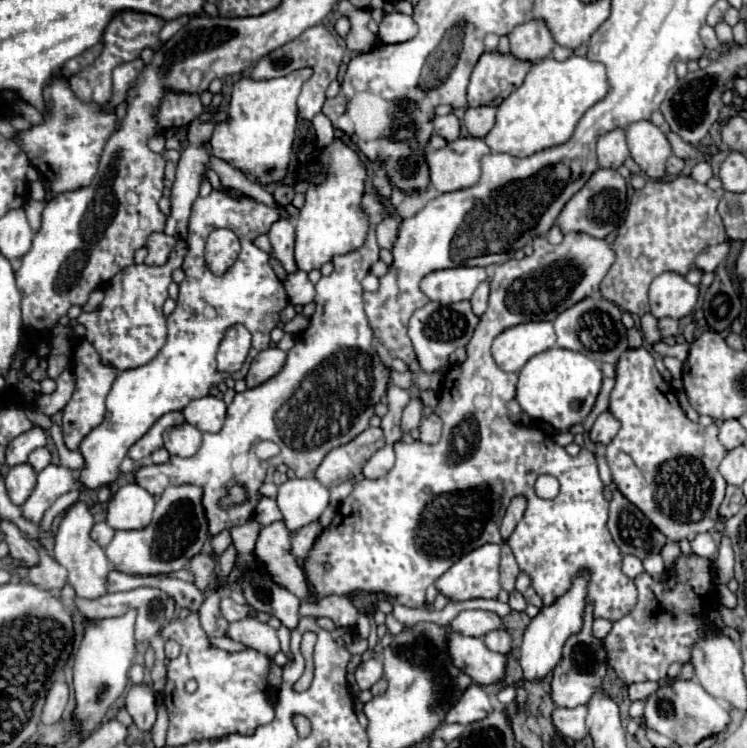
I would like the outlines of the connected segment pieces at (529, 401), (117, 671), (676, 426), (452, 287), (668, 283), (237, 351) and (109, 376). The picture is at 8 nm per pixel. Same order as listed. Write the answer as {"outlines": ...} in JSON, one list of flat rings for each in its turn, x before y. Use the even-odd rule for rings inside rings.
{"outlines":[[[564,348,546,350,530,358,518,374,516,402,530,418,540,418,558,430,566,430,572,424,582,424,590,414,596,396,602,386,600,366,582,356,580,352,570,352]],[[130,610,122,616,114,618,88,618,84,626,84,636,76,654,74,662,74,692,76,692,76,718,80,720,82,732,92,732,96,724,104,718,106,710,112,706,112,702,124,692,128,684,128,670,134,664,134,658,138,654,138,642,134,640,134,624,136,624,136,610]],[[628,348,620,362,616,364,616,386,610,394,610,412,620,422,620,432,606,446,606,462,612,470,614,486,630,500,642,514,668,538,680,542,682,538,692,540,700,532,710,532,716,528,720,516,718,506,724,498,726,480,718,472,726,448,718,442,716,424,702,426,690,422,676,400,676,392,670,384,664,382,660,372,654,366,652,354,642,348]],[[446,268,430,272,422,278,422,292,440,304,452,304,460,300,470,300,476,286,488,278,486,268]],[[664,272,650,284,650,314,654,318,680,320,688,316,698,302,698,286,686,282,676,272]],[[236,324,226,332,226,338,222,340,218,348,218,370,234,374,238,368,242,368,246,356,250,352,250,332,242,326]],[[78,340,72,348,72,372,76,376,76,388,74,394,70,398,70,402,66,404,66,408,62,410,62,434,64,434,64,444,70,450,78,450,80,442,104,420,106,414,106,394,118,374,116,368,110,368,110,364,102,364,102,358,98,356,96,348,86,340]]]}

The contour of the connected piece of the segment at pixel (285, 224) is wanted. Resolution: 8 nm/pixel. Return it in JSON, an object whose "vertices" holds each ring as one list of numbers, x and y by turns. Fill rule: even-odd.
{"vertices":[[280,218,268,232,272,244,272,256,284,266,288,274,296,272,298,266,294,264,294,224,290,220]]}

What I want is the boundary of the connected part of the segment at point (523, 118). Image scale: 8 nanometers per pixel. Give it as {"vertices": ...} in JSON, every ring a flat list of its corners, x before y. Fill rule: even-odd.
{"vertices":[[572,54,562,62,548,56,546,60,532,64,524,84,498,106,496,124,484,142,492,152,506,152,516,158,560,146,572,138,584,112,598,100,604,100,608,92,610,84,602,62,594,62,578,54]]}

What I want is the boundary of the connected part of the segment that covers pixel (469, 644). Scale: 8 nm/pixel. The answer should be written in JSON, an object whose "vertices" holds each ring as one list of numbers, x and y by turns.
{"vertices":[[448,632,448,652,456,668,462,668,476,684,492,684,504,678,508,658,486,648,482,638]]}

